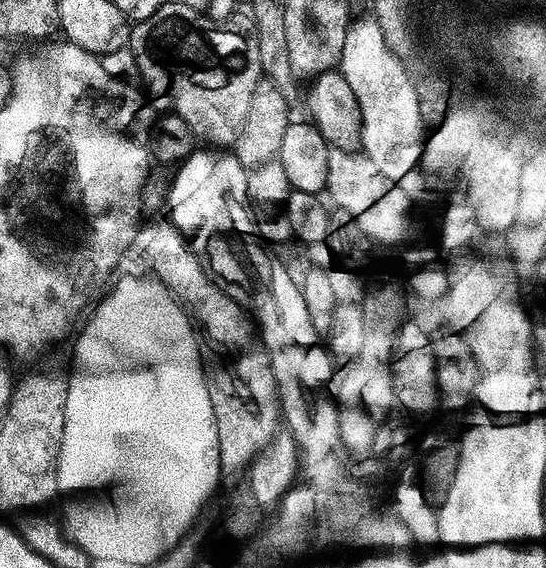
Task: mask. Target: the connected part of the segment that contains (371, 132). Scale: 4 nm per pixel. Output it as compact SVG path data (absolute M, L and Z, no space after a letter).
M373 17L356 20L347 29L339 71L357 98L362 117L362 150L386 178L405 181L422 160L425 122L417 100L415 83L381 32Z

